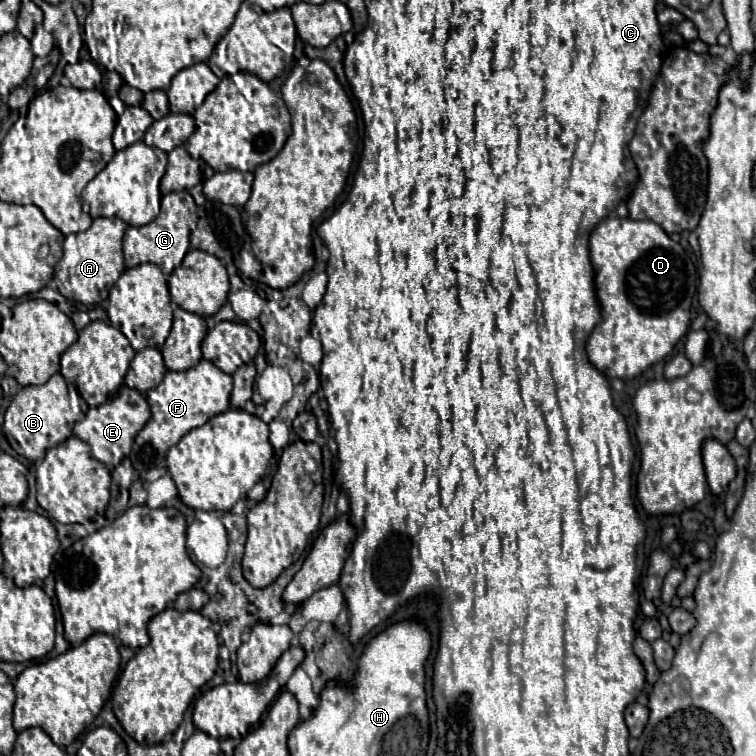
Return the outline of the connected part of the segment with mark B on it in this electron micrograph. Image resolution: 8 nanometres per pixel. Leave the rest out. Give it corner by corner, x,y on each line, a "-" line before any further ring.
53,374
49,382
41,386
25,386
11,400
4,415
5,436
17,454
29,460
41,460
49,448
63,444
73,434
73,424
82,420
89,406
76,387
68,390
68,383
61,374

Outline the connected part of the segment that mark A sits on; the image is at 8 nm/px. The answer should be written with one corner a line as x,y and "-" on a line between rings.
95,218
91,228
79,234
71,234
63,242
63,258
55,268
57,290
73,302
99,304
109,296
111,286
119,280
125,270
121,240
127,224
121,218

